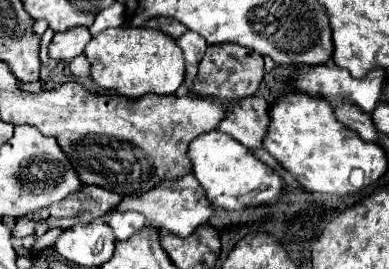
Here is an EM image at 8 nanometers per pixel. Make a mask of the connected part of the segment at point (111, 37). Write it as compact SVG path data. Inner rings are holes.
M114 27L114 29L104 29L100 35L92 37L90 43L86 45L88 49L88 61L92 65L92 79L98 87L102 89L114 89L114 93L138 99L146 93L156 93L156 95L172 95L184 81L184 55L182 49L176 45L172 37L168 37L162 31L148 29L148 27Z

